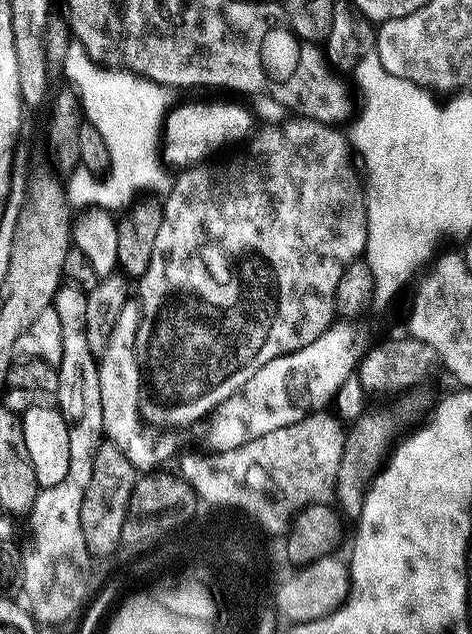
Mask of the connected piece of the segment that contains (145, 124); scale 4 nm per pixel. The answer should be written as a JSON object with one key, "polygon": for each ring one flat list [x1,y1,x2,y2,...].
{"polygon":[[80,41,72,43,64,65,68,69,77,69,77,83,74,85,81,103,81,110,87,122,94,125,104,137,111,153,111,163,104,176,91,172,84,165,79,165,66,181,65,191,68,195,68,202,76,209,97,206,106,207,111,211,119,211,118,209,122,207,124,209,132,205,137,195,144,190,144,184,147,181,150,181,152,187,156,187,158,191,166,191,169,194,175,183,173,176,154,177,162,168,162,137,156,131,163,131,163,128,158,125,158,117,152,117,152,80,156,78,156,75,140,74,140,76,130,71,108,71,100,67,92,69,90,67,94,59,87,46]]}

